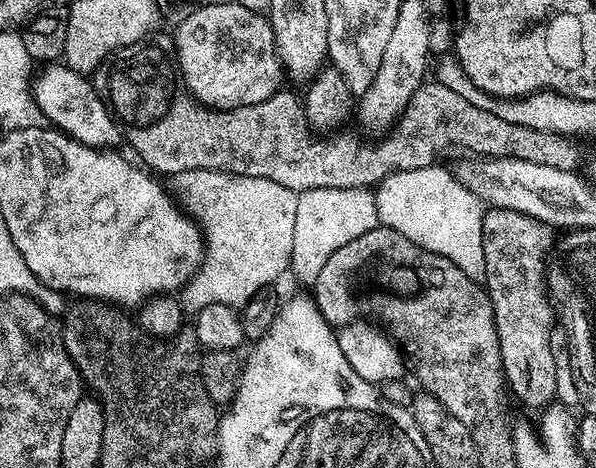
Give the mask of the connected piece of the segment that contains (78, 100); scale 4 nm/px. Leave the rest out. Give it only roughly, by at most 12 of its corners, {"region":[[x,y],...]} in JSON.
{"region":[[50,64],[33,85],[47,123],[81,146],[124,135],[85,74]]}

